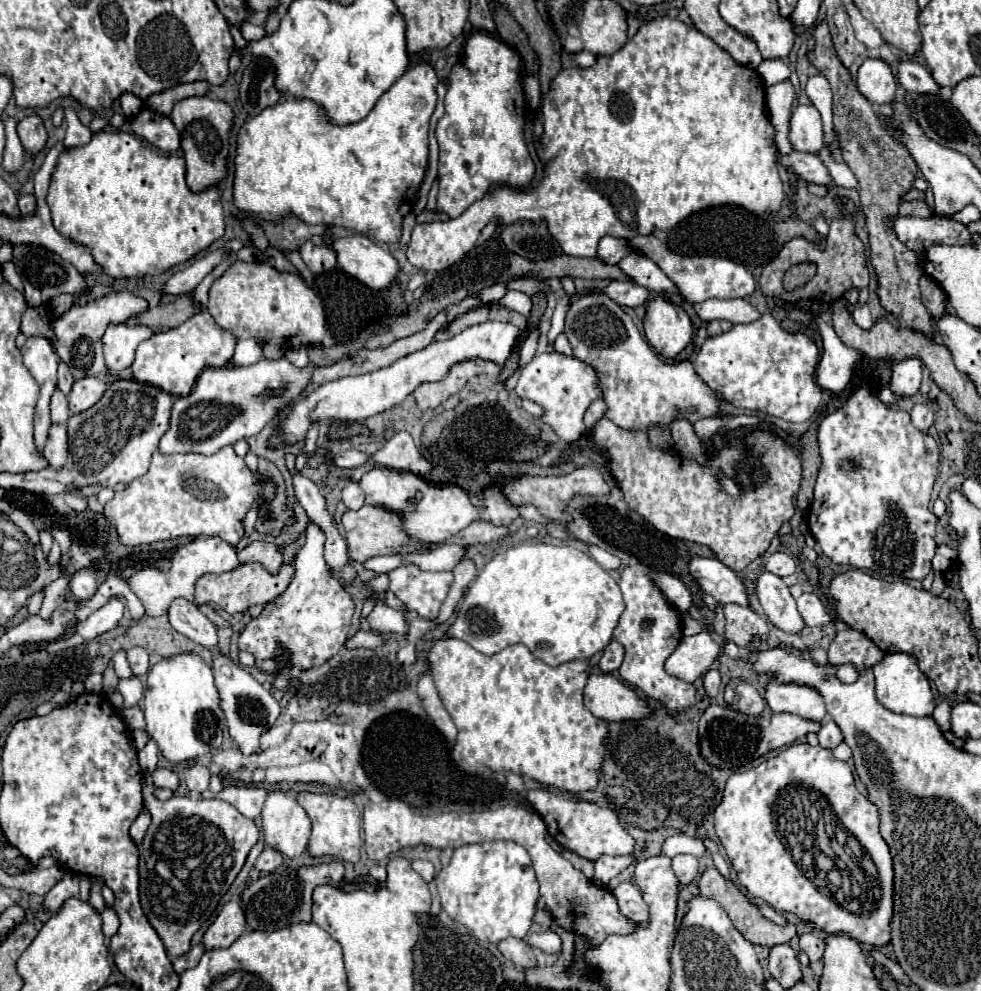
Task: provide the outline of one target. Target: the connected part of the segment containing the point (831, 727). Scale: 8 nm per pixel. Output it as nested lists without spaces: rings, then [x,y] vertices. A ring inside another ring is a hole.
[[[824,721],[822,729],[818,731],[818,739],[820,739],[822,747],[834,749],[836,745],[842,743],[842,731],[840,731],[840,727],[834,721]]]

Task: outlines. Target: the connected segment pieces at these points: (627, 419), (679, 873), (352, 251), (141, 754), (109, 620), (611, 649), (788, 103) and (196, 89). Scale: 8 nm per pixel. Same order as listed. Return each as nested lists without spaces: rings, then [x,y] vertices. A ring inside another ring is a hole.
[[[588,293],[578,297],[566,315],[564,333],[572,345],[574,357],[594,367],[598,375],[598,387],[606,403],[604,417],[616,423],[620,429],[648,431],[658,425],[668,429],[678,417],[684,417],[692,425],[698,419],[720,415],[720,397],[714,393],[694,371],[690,361],[666,363],[640,335],[638,327],[624,313],[624,309],[602,293]]]
[[[676,855],[672,859],[672,871],[676,873],[676,877],[682,885],[692,883],[692,879],[698,875],[698,857],[694,857],[694,855]]]
[[[350,235],[334,239],[340,267],[370,289],[386,289],[402,271],[400,263],[376,241],[366,235]]]
[[[150,739],[142,751],[138,751],[139,765],[142,770],[152,771],[156,769],[158,761],[158,746]]]
[[[113,597],[100,609],[96,609],[88,619],[80,621],[76,631],[80,637],[84,637],[86,641],[114,629],[118,625],[118,621],[122,619],[124,613],[124,604],[117,598]]]
[[[614,639],[614,641],[604,649],[604,655],[602,655],[598,667],[600,667],[604,673],[614,673],[614,671],[620,667],[622,659],[624,659],[624,647]]]
[[[790,79],[766,87],[766,105],[770,111],[770,121],[776,129],[778,149],[784,155],[792,153],[792,145],[788,139],[788,119],[790,119],[794,97],[796,97],[796,91],[794,91]]]
[[[194,81],[194,83],[186,83],[186,85],[176,85],[172,89],[166,89],[162,93],[156,93],[152,97],[146,99],[146,105],[152,107],[154,111],[162,113],[162,115],[170,115],[172,107],[180,101],[180,99],[188,99],[194,95],[206,95],[210,89],[210,85],[206,81]]]

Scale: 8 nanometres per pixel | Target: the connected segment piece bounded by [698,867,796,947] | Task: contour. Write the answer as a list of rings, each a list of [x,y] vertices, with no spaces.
[[[716,867],[712,869],[706,869],[700,877],[700,883],[698,883],[698,889],[700,889],[700,895],[702,897],[710,897],[714,899],[732,919],[734,927],[744,935],[746,941],[750,943],[756,943],[756,945],[762,945],[762,947],[774,947],[774,945],[782,945],[782,943],[788,943],[794,935],[796,935],[796,927],[792,923],[786,923],[786,925],[778,925],[778,923],[772,923],[770,919],[766,919],[760,909],[756,907],[756,903],[752,903],[752,899],[748,895],[744,895],[738,885],[730,879],[726,879]]]

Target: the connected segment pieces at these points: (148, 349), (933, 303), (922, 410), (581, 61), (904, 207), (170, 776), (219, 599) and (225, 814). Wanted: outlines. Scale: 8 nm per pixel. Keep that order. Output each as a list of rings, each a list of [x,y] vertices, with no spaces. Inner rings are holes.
[[[200,311],[192,315],[188,321],[184,321],[182,325],[168,331],[154,333],[152,337],[148,337],[144,343],[138,345],[136,361],[132,363],[134,379],[140,383],[154,385],[174,397],[188,395],[200,371],[206,365],[226,367],[230,363],[234,355],[234,347],[236,347],[236,337],[220,329],[208,311]]]
[[[926,275],[920,277],[920,289],[922,289],[922,301],[928,309],[928,313],[938,319],[946,313],[946,295],[944,291]]]
[[[914,405],[914,409],[910,411],[912,415],[912,425],[918,429],[918,431],[924,431],[928,433],[928,429],[934,425],[934,417],[932,417],[932,411],[926,407],[926,405]]]
[[[580,51],[580,53],[572,53],[570,55],[580,67],[592,67],[596,63],[596,55],[588,53],[588,51]]]
[[[904,201],[902,205],[900,205],[900,211],[898,211],[898,215],[910,215],[910,217],[930,217],[932,215],[932,211],[930,211],[930,207],[926,205],[926,201]]]
[[[156,769],[156,771],[152,773],[152,777],[154,777],[154,785],[156,785],[156,787],[166,787],[166,789],[176,791],[178,785],[180,785],[178,773],[174,773],[174,771],[170,771],[170,769]]]
[[[246,563],[246,565],[238,565],[234,571],[222,573],[222,575],[202,575],[196,583],[196,605],[204,605],[204,603],[216,603],[220,609],[224,609],[226,613],[244,613],[248,607],[252,605],[266,605],[272,599],[276,599],[290,583],[294,575],[294,565],[284,565],[280,569],[278,575],[270,575],[268,571],[264,571],[264,567],[260,563]]]
[[[188,765],[184,769],[184,783],[196,797],[174,795],[168,801],[144,799],[152,823],[140,843],[142,909],[164,941],[170,959],[176,959],[190,949],[192,935],[214,915],[222,895],[236,879],[248,851],[260,835],[256,823],[244,817],[234,805],[200,797],[210,785],[208,767]]]

